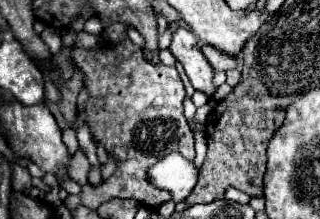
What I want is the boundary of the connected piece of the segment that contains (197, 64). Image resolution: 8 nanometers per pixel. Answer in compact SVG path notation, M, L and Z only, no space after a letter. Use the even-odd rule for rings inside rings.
M176 29L170 51L182 63L194 89L202 91L208 99L214 97L214 93L216 93L216 85L212 83L214 71L212 71L212 65L208 63L208 59L204 57L204 53L200 51L196 35L188 29Z

